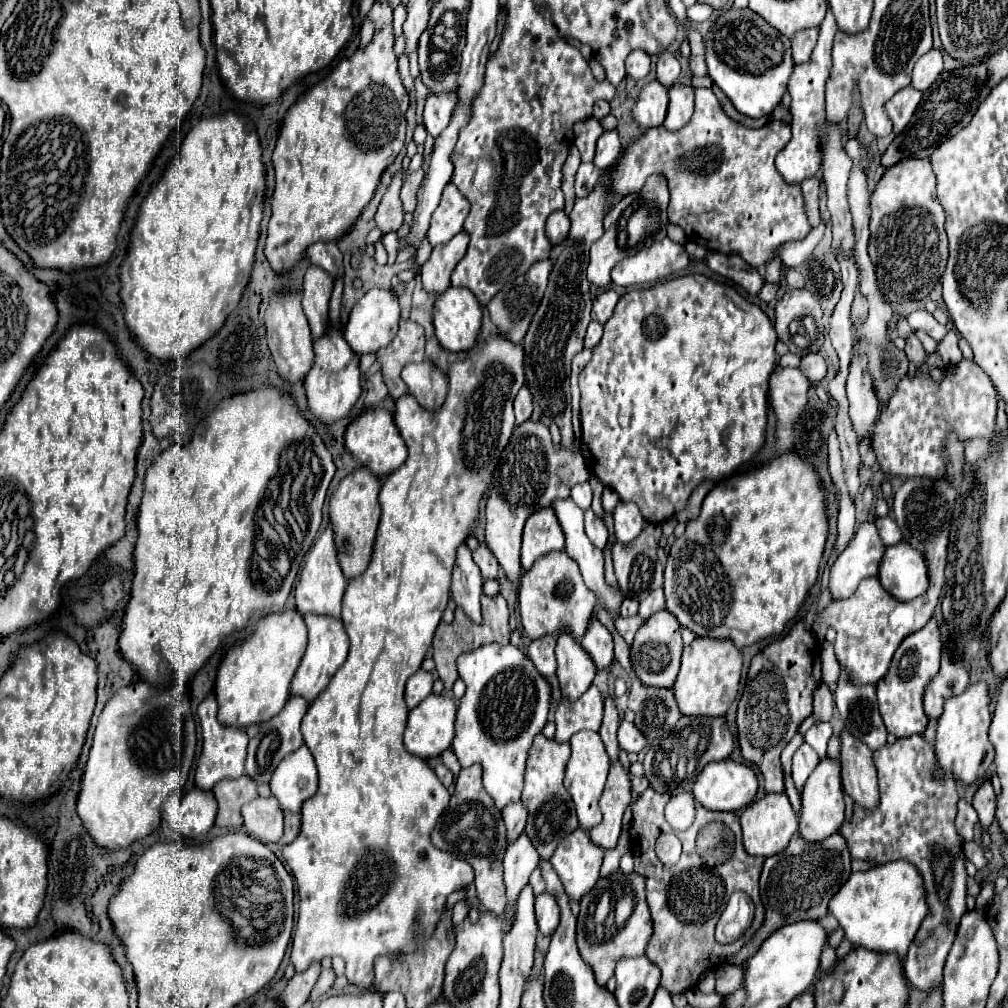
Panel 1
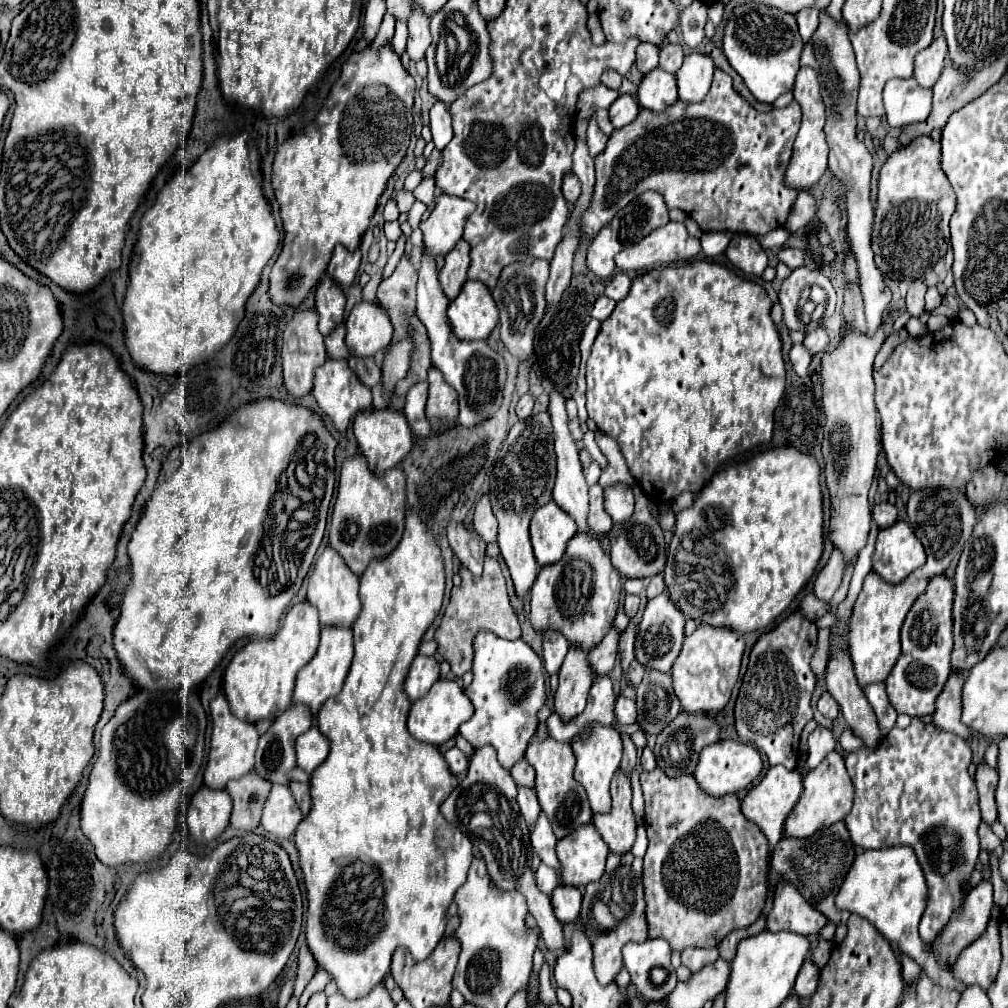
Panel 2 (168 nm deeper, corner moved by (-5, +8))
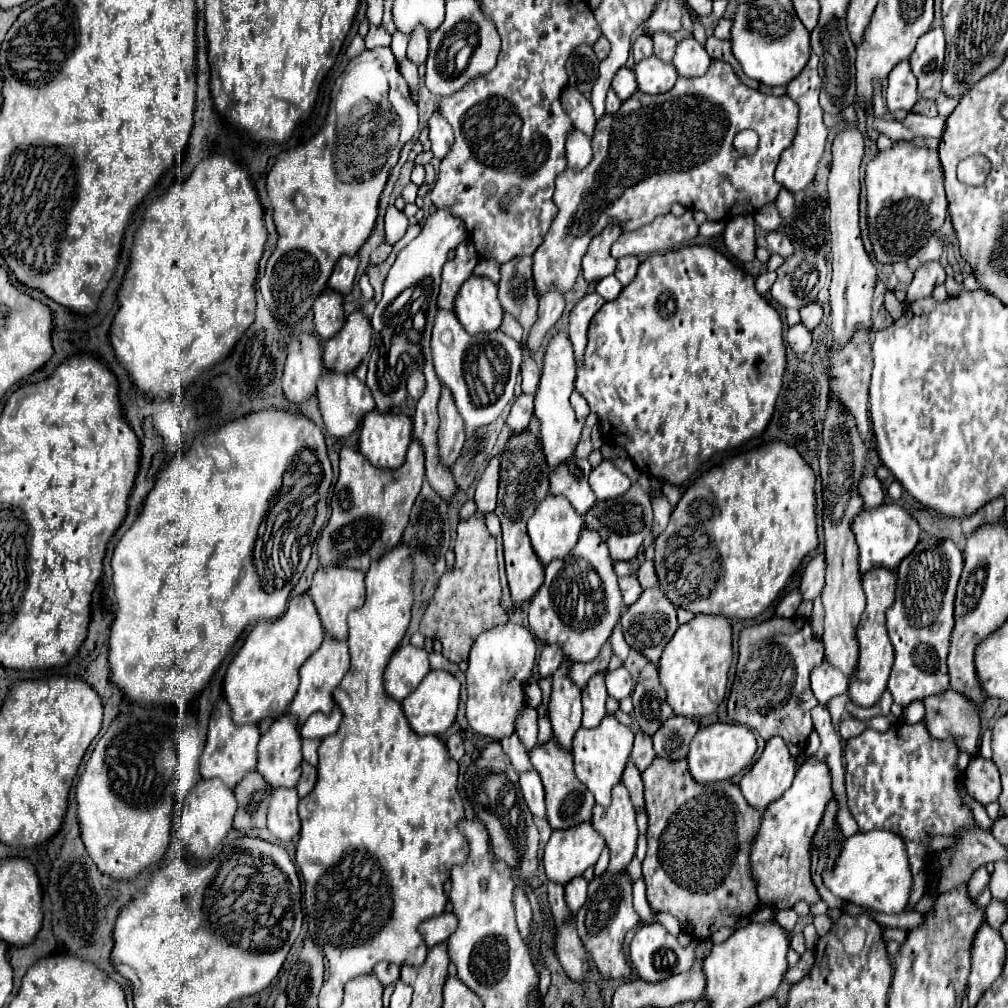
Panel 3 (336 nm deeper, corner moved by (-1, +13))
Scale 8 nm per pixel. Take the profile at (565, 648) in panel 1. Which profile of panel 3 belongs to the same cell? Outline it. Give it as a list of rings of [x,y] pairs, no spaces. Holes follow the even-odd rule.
[[[563,660],[561,668],[553,674],[553,694],[549,702],[549,720],[557,744],[571,752],[573,736],[581,728],[581,690],[571,684],[567,676],[569,662]]]

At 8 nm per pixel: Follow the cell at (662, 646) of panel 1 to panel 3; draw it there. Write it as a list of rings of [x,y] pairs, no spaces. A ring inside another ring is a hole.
[[[653,586],[653,588],[647,588],[641,592],[639,600],[633,602],[621,616],[621,628],[623,628],[623,634],[625,634],[625,640],[627,644],[641,652],[643,656],[647,656],[653,664],[659,662],[661,658],[661,652],[663,648],[667,646],[667,642],[673,638],[675,630],[677,630],[677,614],[675,614],[675,606],[669,604],[669,598],[661,592],[659,586]]]

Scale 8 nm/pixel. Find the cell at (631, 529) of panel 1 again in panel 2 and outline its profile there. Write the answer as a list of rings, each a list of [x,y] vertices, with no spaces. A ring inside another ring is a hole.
[[[613,485],[605,489],[605,509],[611,515],[613,523],[627,521],[633,515],[633,491],[627,485]]]

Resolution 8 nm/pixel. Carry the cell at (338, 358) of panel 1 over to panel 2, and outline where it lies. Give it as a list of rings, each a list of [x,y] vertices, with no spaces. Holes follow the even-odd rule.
[[[327,359],[317,371],[315,371],[315,383],[313,383],[313,397],[317,399],[317,405],[325,415],[331,417],[337,431],[345,431],[351,417],[355,417],[359,411],[371,407],[371,389],[361,383],[355,371],[349,369],[347,359]]]

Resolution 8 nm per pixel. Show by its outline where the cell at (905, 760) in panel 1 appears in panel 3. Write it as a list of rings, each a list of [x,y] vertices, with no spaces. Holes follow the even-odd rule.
[[[895,722],[887,732],[873,732],[869,728],[845,746],[849,810],[861,832],[889,830],[903,838],[913,874],[909,904],[917,904],[925,894],[925,884],[929,878],[925,844],[929,836],[955,834],[957,828],[973,822],[971,808],[957,792],[957,786],[963,782],[963,772],[955,770],[957,754],[959,750],[955,742],[951,738],[931,738],[925,722]]]

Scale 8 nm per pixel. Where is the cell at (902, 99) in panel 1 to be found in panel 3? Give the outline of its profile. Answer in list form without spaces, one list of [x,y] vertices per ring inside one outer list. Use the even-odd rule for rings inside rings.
[[[903,60],[901,64],[897,64],[897,68],[893,68],[893,72],[889,72],[885,100],[889,112],[911,110],[919,100],[917,80],[909,68],[909,60]]]

